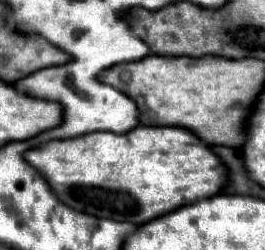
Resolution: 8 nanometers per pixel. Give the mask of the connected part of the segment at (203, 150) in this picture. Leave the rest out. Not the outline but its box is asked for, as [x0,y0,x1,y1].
[25,126,227,226]

